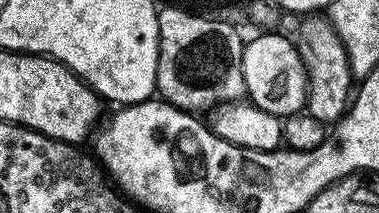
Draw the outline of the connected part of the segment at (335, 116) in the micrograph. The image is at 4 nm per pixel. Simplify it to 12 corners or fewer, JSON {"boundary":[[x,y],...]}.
{"boundary":[[325,16],[295,33],[309,72],[305,110],[340,123],[355,86],[343,40]]}

